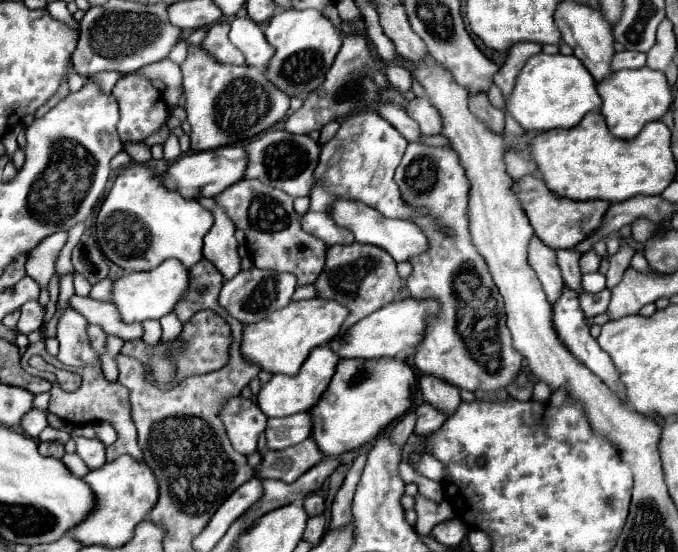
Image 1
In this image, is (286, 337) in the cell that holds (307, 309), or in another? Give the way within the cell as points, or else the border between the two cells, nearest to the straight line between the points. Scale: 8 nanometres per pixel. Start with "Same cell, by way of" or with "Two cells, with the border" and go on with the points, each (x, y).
Same cell, by way of (302, 332)

